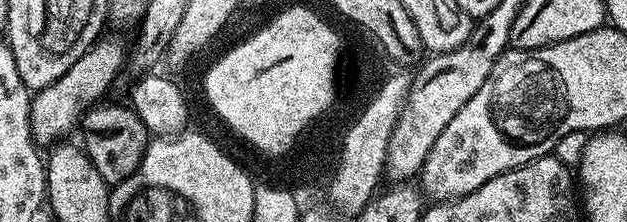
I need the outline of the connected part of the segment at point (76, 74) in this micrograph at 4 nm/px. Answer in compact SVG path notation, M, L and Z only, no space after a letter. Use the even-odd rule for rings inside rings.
M99 39L56 83L37 90L30 102L30 129L39 146L50 147L55 144L70 128L79 124L83 112L101 102L110 89L110 84L118 77L122 64L126 61L126 49L118 41Z

